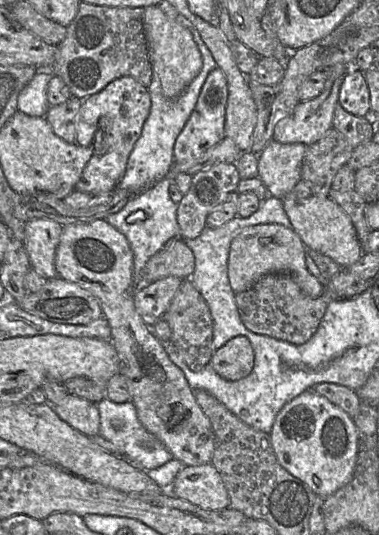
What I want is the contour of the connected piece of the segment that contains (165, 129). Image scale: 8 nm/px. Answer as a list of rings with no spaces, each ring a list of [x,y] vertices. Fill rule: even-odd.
[[[190,27],[190,29],[202,56],[203,64],[201,71],[177,99],[165,97],[158,79],[156,77],[152,78],[152,82],[148,87],[151,97],[150,113],[143,125],[141,135],[130,153],[125,173],[117,186],[117,188],[127,190],[133,195],[149,189],[164,179],[170,172],[171,166],[174,163],[173,152],[176,139],[182,132],[195,108],[201,88],[208,74],[217,67],[211,52],[202,41],[199,32],[193,27]]]

